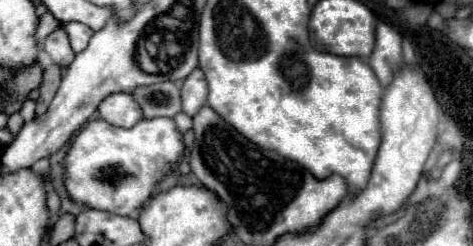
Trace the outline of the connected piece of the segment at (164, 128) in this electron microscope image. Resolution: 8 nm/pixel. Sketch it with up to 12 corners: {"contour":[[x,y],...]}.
{"contour":[[173,119],[85,123],[77,205],[133,215],[185,151]]}

